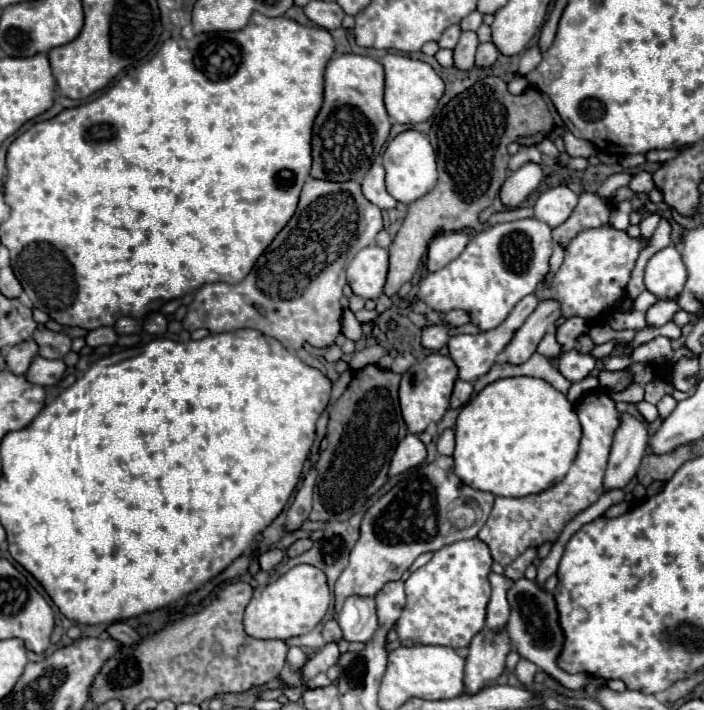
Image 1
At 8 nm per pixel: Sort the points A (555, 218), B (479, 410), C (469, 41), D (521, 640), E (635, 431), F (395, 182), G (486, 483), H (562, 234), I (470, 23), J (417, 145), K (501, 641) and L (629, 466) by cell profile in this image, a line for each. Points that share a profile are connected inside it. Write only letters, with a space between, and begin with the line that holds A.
A
B G
C
D
E L
F J
H
I
K

